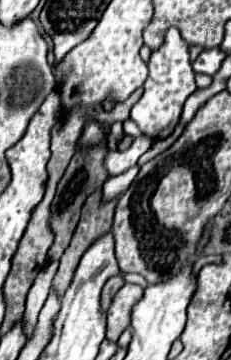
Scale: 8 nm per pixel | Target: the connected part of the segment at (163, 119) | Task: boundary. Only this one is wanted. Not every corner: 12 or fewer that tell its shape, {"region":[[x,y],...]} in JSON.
{"region":[[176,28],[152,52],[130,118],[144,136],[172,134],[197,89]]}

